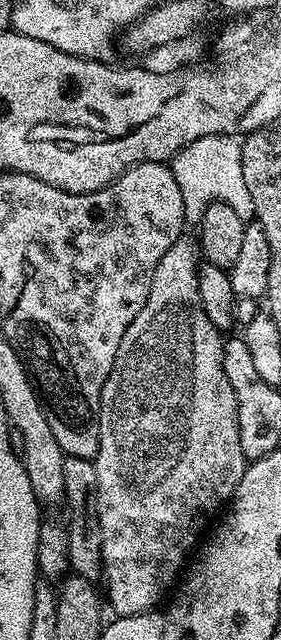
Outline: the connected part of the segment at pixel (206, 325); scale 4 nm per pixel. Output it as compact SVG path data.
M189 236L177 238L172 244L172 248L168 248L168 252L164 252L164 256L160 256L160 264L156 264L156 272L152 276L152 288L148 292L148 300L144 304L144 308L140 308L140 316L136 316L136 320L132 320L132 324L128 324L128 332L124 332L124 340L120 340L120 348L116 352L116 360L112 364L112 372L102 389L102 410L98 413L100 448L92 460L96 468L96 488L98 489L96 508L98 509L100 540L102 541L102 578L104 583L106 582L104 598L109 609L111 606L115 610L113 613L123 618L133 614L145 614L161 603L158 601L161 600L162 593L170 585L172 585L171 587L175 585L180 571L187 565L186 553L190 549L192 549L191 551L195 549L196 543L199 541L198 533L202 529L205 531L207 529L206 521L210 517L213 519L234 497L234 490L240 484L248 465L248 459L240 448L236 396L232 384L228 384L228 376L224 376L224 368L222 367L224 338L220 331L214 327L212 320L208 320L208 316L204 316L204 308L200 304L199 265L200 247L194 238L189 238Z

